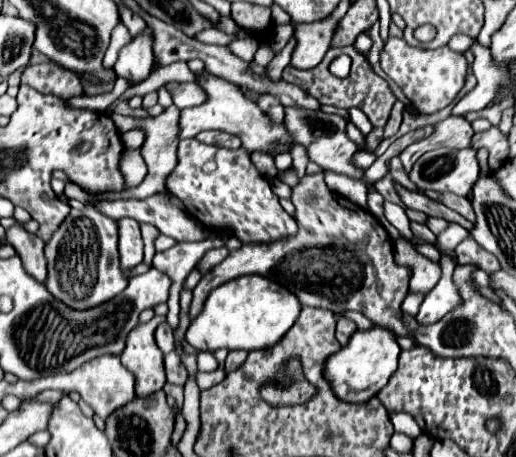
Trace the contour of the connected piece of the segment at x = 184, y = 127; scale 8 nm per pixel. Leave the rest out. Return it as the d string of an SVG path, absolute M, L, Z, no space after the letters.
M201 74L199 80L201 88L205 88L209 100L201 104L201 108L188 108L181 110L179 118L179 136L193 138L203 130L223 130L241 138L243 148L249 152L265 152L265 154L283 154L289 152L293 146L293 136L287 132L285 124L275 124L267 114L259 110L259 106L241 92L241 88L233 82L217 78L213 74Z

